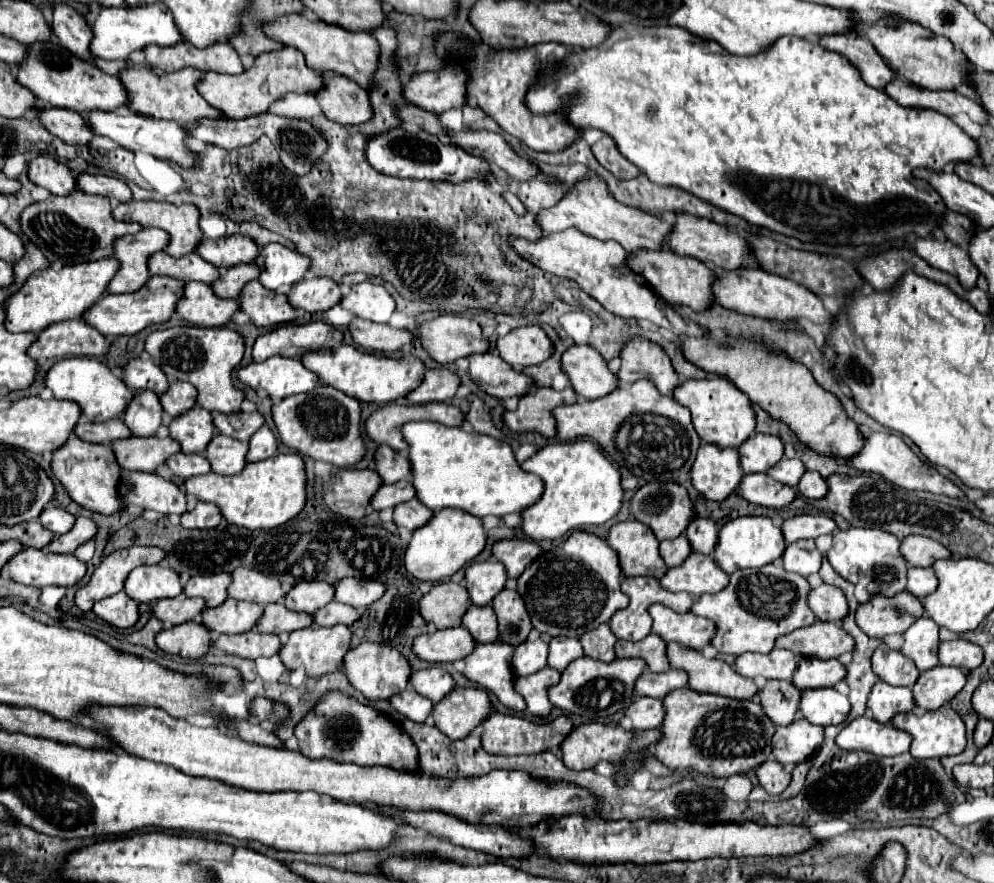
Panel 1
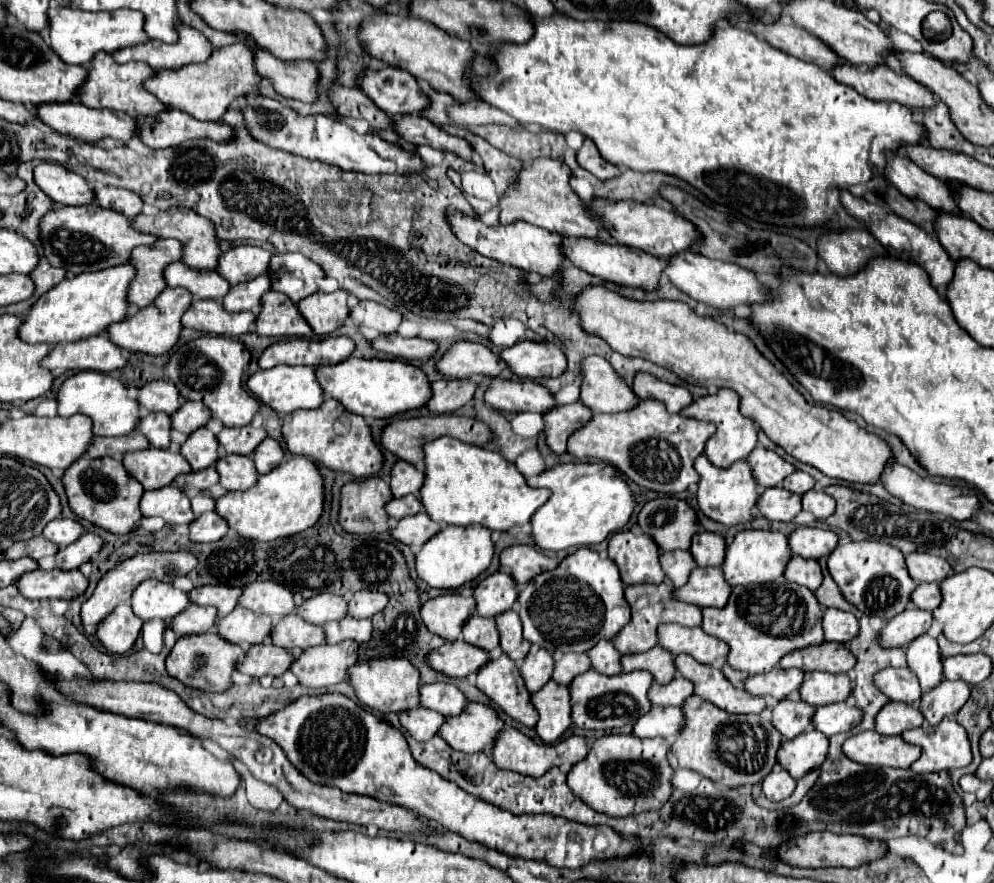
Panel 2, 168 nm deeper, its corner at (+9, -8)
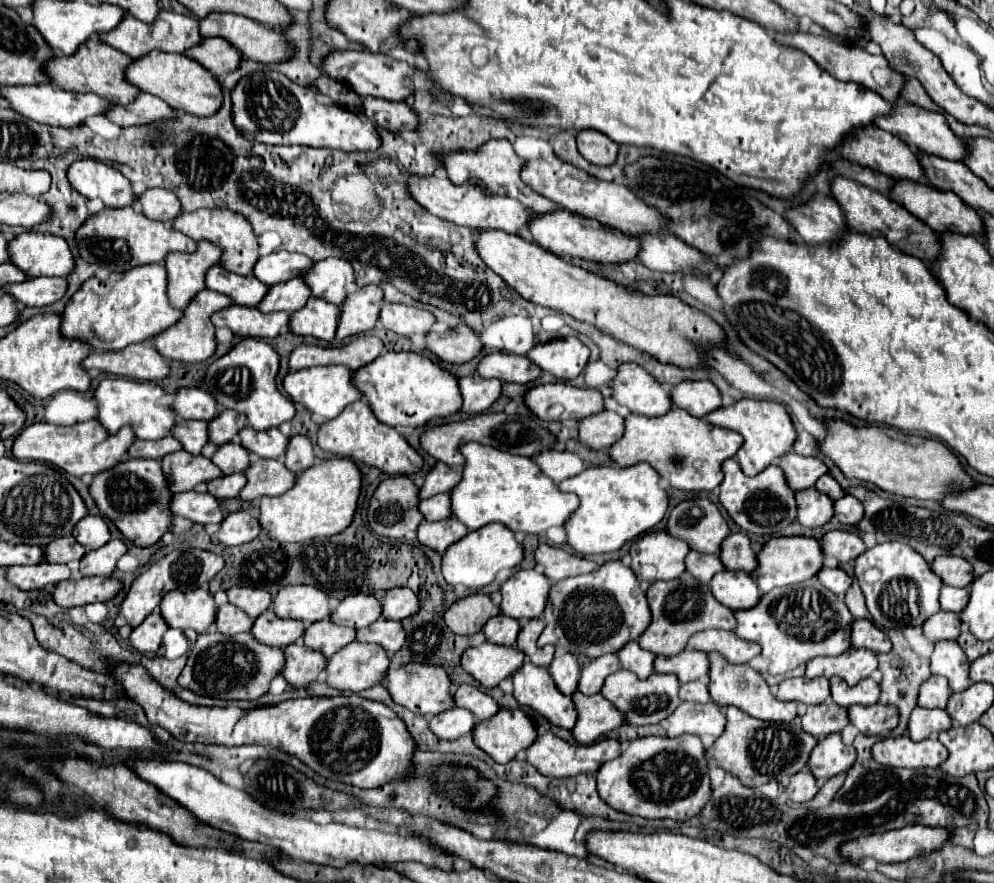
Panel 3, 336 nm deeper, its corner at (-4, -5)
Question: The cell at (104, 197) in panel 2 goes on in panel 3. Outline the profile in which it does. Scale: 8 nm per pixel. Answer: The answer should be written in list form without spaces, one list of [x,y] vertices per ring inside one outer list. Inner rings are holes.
[[[147,189],[139,195],[139,209],[155,221],[173,221],[181,213],[181,201],[173,191]]]

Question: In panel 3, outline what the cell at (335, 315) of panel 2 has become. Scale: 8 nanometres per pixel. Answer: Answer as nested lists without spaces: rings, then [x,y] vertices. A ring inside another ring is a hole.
[[[367,285],[349,293],[345,305],[341,307],[335,339],[345,341],[347,337],[371,331],[379,319],[381,303],[383,303],[383,291],[377,285]]]

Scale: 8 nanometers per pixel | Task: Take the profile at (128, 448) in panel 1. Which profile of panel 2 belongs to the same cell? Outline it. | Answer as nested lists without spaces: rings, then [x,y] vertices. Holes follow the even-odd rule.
[[[160,448],[128,452],[122,458],[126,472],[136,478],[146,490],[168,486],[178,474],[190,472],[190,464],[178,454]]]

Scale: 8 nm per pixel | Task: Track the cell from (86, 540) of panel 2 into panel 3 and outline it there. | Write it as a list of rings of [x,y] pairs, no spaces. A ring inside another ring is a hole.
[[[111,539],[107,545],[95,551],[87,551],[81,559],[79,571],[83,577],[111,577],[111,573],[117,567],[117,561],[121,555],[127,553],[127,545],[121,539]]]

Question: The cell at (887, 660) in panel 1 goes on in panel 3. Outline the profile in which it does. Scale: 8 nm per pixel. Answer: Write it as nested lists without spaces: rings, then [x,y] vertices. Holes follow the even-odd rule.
[[[933,675],[929,681],[925,681],[921,685],[919,707],[925,707],[925,709],[945,709],[951,693],[953,691],[951,691],[947,679]]]

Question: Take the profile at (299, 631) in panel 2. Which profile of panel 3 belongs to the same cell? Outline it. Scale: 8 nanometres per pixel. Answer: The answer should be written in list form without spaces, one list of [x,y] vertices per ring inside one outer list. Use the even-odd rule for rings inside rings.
[[[323,619],[323,621],[317,621],[317,623],[313,623],[305,629],[303,643],[309,649],[323,653],[325,657],[331,657],[333,653],[337,653],[345,645],[353,643],[355,633],[357,633],[357,629],[341,627],[341,625],[335,625],[333,621],[329,621],[329,619]]]

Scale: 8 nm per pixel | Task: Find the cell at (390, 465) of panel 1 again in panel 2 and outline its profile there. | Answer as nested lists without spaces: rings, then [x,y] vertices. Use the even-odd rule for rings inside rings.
[[[402,460],[394,462],[390,470],[390,488],[394,498],[406,496],[406,494],[418,494],[422,480],[424,480],[424,472],[416,470],[412,464],[406,464]]]

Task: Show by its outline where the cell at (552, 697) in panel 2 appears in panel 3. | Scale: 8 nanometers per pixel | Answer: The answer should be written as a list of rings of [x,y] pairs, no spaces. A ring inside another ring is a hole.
[[[577,691],[571,697],[579,713],[579,721],[575,723],[571,733],[579,743],[589,745],[603,739],[609,731],[627,725],[623,713],[619,713],[619,709],[615,709],[615,705],[611,705],[601,693],[587,697]]]

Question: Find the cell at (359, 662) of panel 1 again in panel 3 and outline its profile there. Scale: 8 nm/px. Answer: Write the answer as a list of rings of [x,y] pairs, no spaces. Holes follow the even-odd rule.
[[[409,663],[405,669],[389,669],[387,671],[387,691],[391,693],[391,697],[395,699],[395,703],[403,705],[405,709],[417,713],[417,715],[425,715],[425,717],[433,717],[439,715],[447,709],[455,709],[455,701],[453,701],[453,691],[451,691],[451,679],[447,677],[443,667],[435,667],[435,665],[421,665],[421,663]]]

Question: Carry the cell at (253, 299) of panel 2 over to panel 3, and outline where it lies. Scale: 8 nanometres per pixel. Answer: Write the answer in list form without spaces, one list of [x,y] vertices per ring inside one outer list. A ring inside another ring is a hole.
[[[295,277],[291,281],[285,281],[281,285],[273,285],[267,293],[267,297],[259,303],[259,311],[273,313],[273,311],[287,311],[295,313],[303,309],[307,299],[311,297],[311,289],[307,289],[307,283],[301,277]]]

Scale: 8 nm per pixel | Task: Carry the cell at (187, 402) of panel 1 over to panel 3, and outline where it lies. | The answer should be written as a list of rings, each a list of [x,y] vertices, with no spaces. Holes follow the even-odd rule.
[[[231,409],[221,411],[213,421],[209,421],[209,443],[203,449],[203,455],[211,459],[221,445],[237,441],[237,435],[245,425],[247,417],[243,417],[243,413],[235,413]]]

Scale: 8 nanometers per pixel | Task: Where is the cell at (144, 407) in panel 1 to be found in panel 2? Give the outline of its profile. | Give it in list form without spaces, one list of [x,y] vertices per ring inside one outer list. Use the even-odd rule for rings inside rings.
[[[150,412],[138,420],[138,428],[134,432],[144,434],[154,448],[168,448],[170,446],[170,416],[162,412]]]

